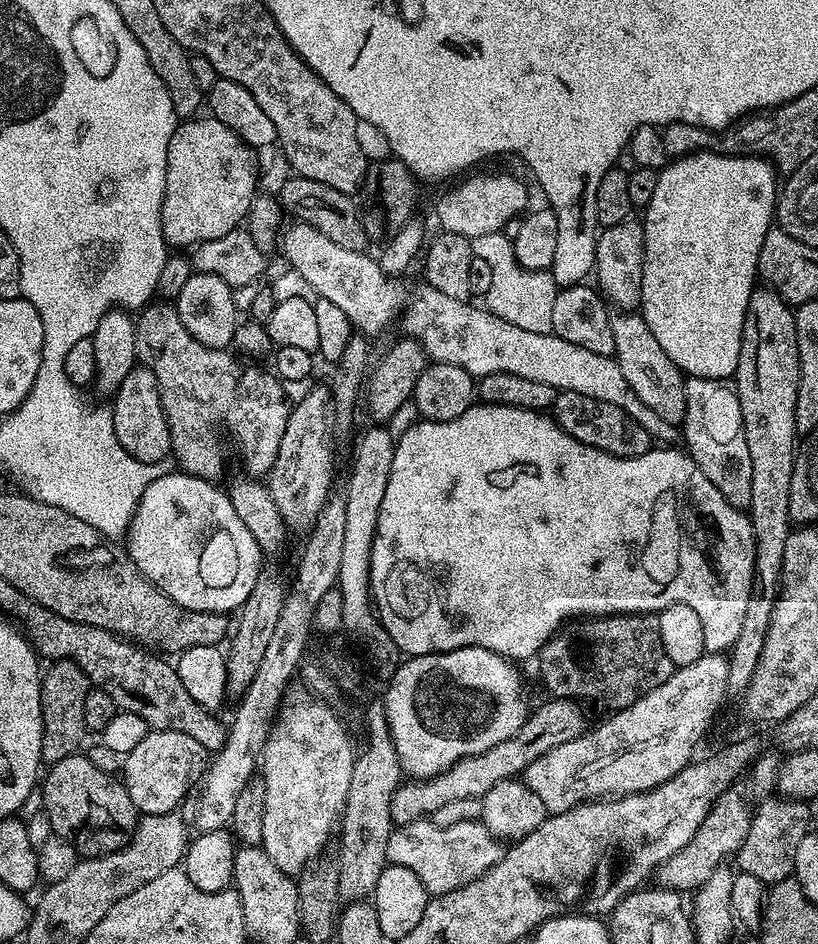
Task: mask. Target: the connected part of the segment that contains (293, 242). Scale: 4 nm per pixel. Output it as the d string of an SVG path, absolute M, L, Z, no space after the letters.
M292 222L286 228L282 232L282 244L284 240L284 256L289 266L317 292L319 299L341 307L353 329L364 334L380 332L399 314L404 304L404 288L399 279L382 271L379 259L372 257L371 260L367 251L346 250L346 246L330 242L330 238L318 234L309 224Z

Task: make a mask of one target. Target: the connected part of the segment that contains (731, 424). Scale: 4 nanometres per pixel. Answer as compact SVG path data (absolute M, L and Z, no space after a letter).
M688 376L684 382L682 440L693 462L714 482L718 494L730 506L746 510L750 506L750 449L746 447L742 406L735 387L728 380Z

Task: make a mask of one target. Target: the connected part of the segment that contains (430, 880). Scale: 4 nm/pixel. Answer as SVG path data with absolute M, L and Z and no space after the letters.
M421 818L393 827L386 842L388 864L406 866L418 874L418 882L433 897L446 895L474 882L486 874L505 854L501 841L486 830L486 826L475 820L458 822L458 826L438 826L431 818Z

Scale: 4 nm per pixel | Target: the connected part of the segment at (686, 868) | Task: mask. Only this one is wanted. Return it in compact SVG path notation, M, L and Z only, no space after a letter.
M736 786L727 788L716 799L715 806L706 814L702 826L698 826L694 838L690 838L690 842L686 842L682 850L666 858L666 862L662 862L662 866L656 869L654 880L659 887L669 888L672 892L681 894L695 893L696 889L701 888L707 882L710 874L714 874L714 870L727 861L724 860L727 856L728 859L735 857L742 842L746 842L746 834L750 834L754 811L753 805L751 803L748 805L749 797L743 792L744 797L738 789L739 787Z

